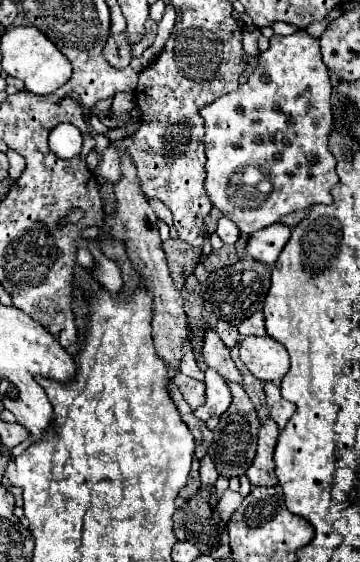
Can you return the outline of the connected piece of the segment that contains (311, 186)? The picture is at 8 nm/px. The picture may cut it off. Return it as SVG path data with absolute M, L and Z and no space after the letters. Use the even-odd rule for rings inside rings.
M298 30L290 36L274 34L270 38L270 48L258 56L258 66L260 68L254 68L246 84L202 108L202 118L206 122L204 146L208 156L204 188L210 202L246 236L278 222L294 210L308 210L314 204L332 204L330 190L338 182L336 158L330 152L330 134L334 128L330 104L332 84L320 56L318 38L310 36L306 30ZM248 168L260 170L262 178L272 184L270 194L264 196L254 184L244 182L244 172Z

